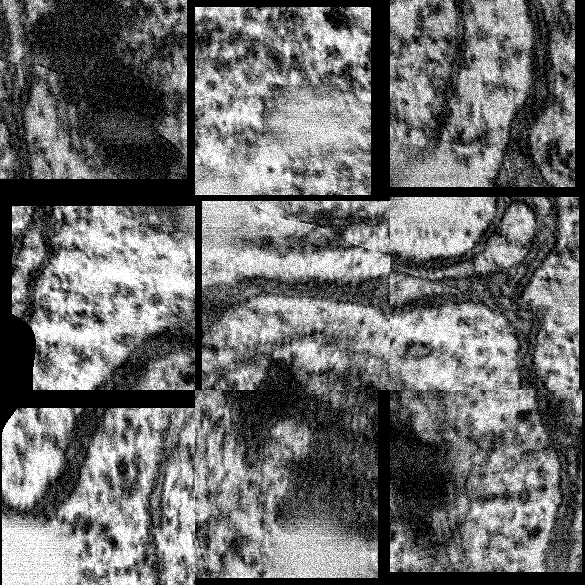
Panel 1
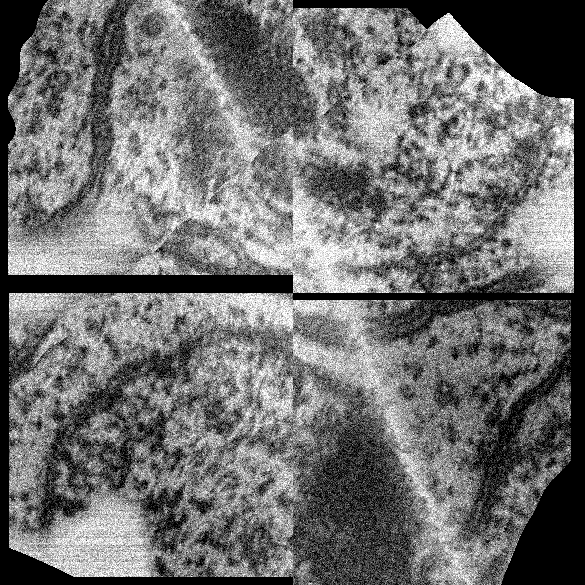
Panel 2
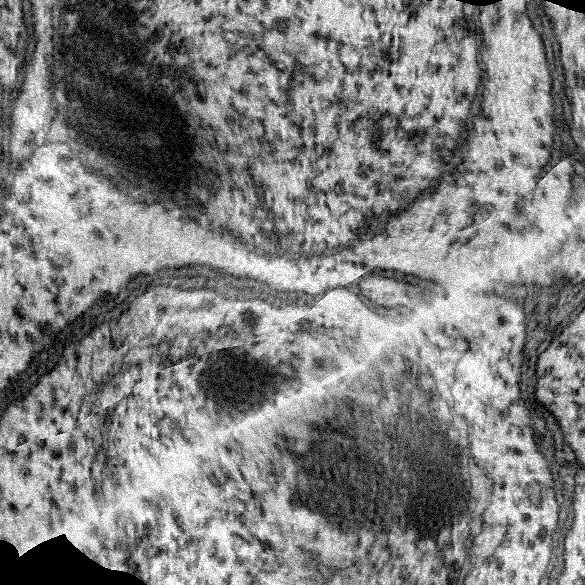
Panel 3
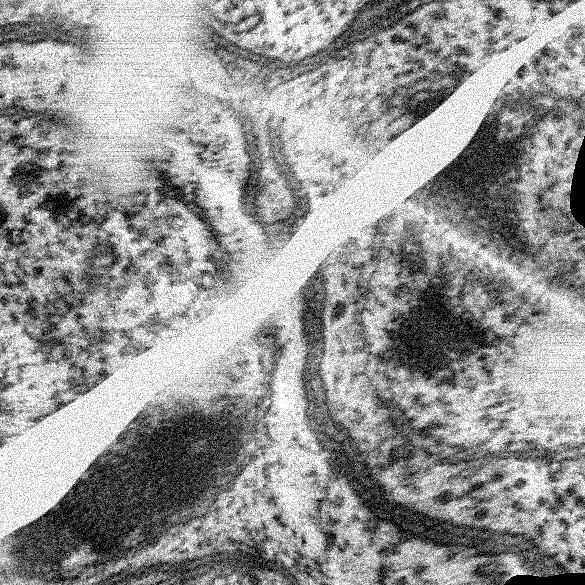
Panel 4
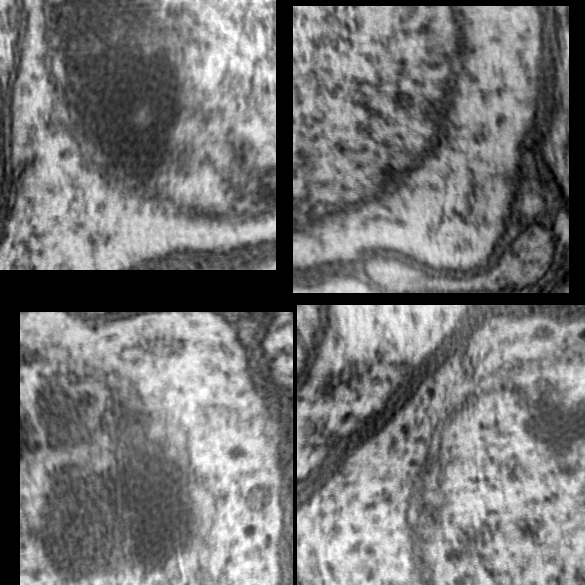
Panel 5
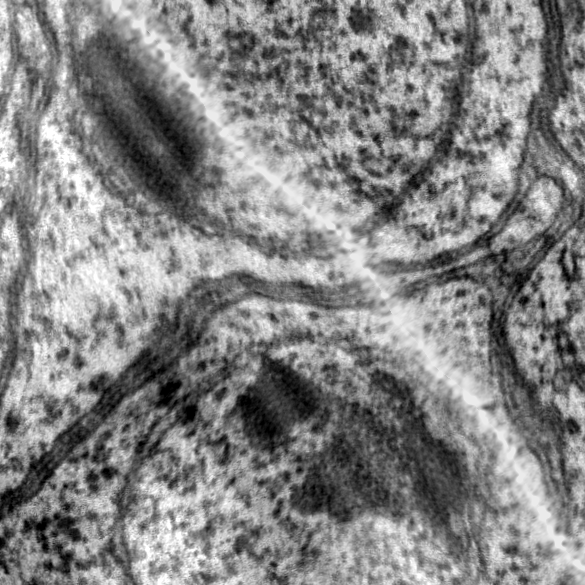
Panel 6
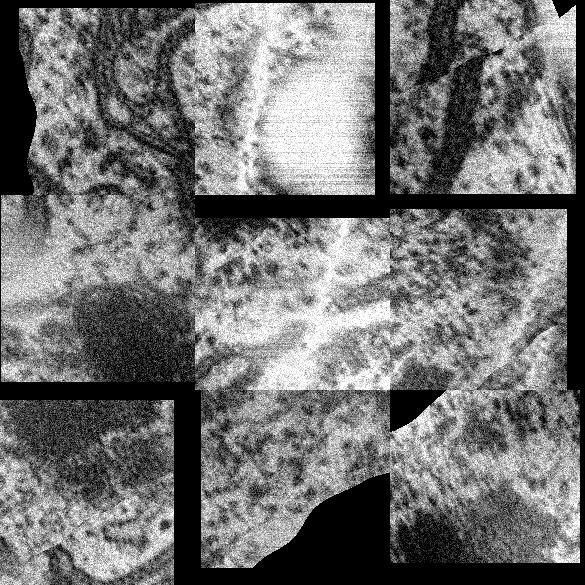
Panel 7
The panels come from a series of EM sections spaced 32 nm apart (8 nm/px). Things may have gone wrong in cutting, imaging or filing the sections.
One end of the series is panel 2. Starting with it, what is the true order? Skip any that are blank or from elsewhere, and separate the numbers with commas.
2, 7, 5, 3, 4, 6, 1

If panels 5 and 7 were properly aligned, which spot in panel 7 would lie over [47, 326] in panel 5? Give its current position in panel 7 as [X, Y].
[253, 319]

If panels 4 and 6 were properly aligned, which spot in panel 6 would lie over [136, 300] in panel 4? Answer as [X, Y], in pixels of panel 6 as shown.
[279, 134]

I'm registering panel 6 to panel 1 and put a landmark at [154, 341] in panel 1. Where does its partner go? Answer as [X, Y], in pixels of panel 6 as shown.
[132, 374]

